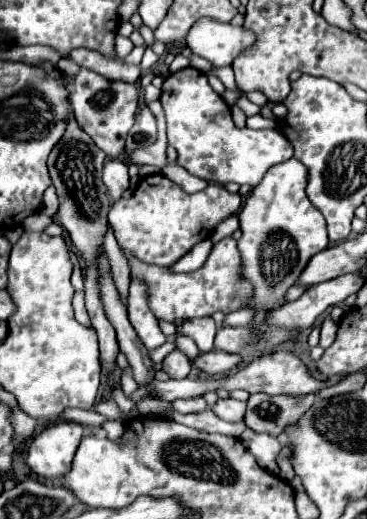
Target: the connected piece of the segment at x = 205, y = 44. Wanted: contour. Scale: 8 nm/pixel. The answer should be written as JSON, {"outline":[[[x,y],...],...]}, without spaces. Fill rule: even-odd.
{"outline":[[[200,19],[186,39],[186,45],[208,59],[214,67],[232,65],[234,57],[254,43],[254,35],[244,27],[234,27],[230,23],[218,23],[214,19]]]}

